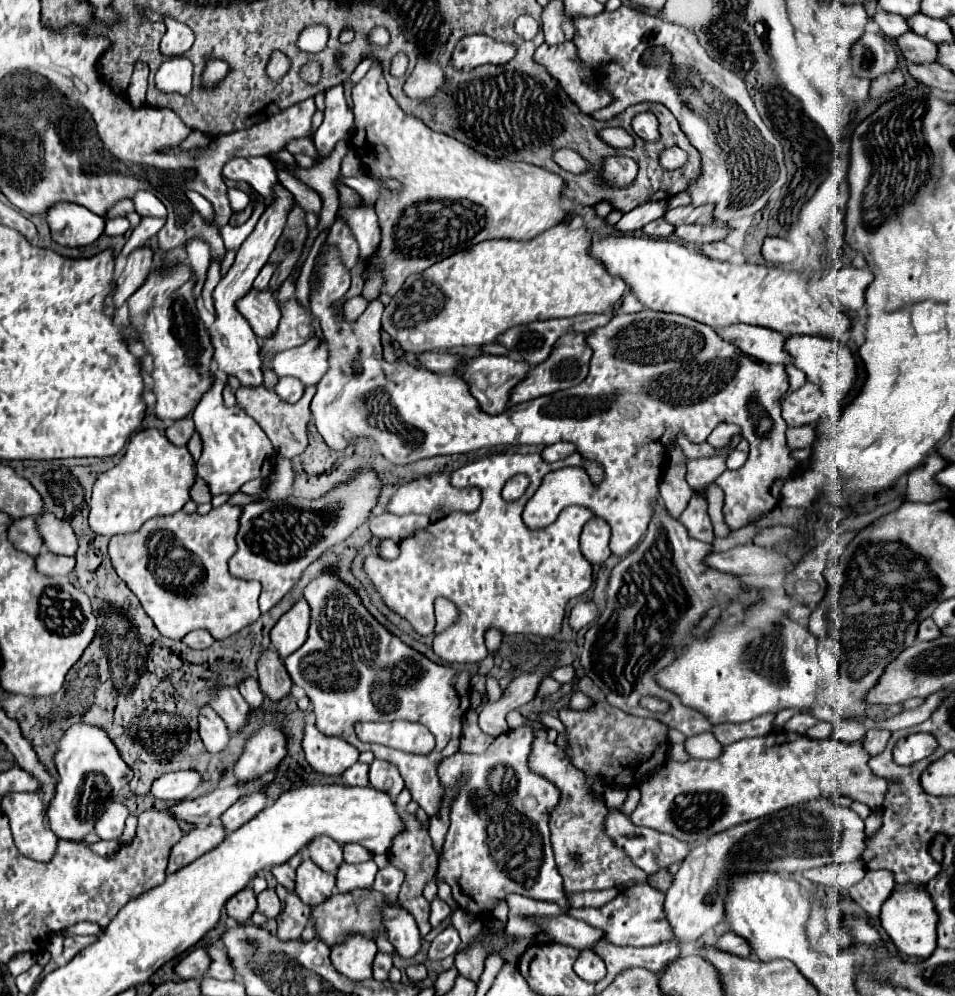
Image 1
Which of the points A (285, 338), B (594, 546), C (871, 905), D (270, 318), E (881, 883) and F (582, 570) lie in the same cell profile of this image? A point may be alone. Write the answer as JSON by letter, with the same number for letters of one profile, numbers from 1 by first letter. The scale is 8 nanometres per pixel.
{"A":1,"B":2,"C":3,"D":4,"E":3,"F":5}

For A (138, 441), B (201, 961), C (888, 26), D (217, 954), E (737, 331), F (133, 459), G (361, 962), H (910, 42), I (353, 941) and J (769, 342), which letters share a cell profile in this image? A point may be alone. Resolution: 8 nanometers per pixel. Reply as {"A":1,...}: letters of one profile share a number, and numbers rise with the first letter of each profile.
{"A":1,"B":2,"C":3,"D":4,"E":5,"F":1,"G":6,"H":7,"I":6,"J":5}

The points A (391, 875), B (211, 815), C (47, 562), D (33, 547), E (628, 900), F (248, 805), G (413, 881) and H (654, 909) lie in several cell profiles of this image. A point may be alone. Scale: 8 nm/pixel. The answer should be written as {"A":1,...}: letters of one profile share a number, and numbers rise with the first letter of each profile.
{"A":1,"B":2,"C":3,"D":4,"E":5,"F":6,"G":7,"H":5}

